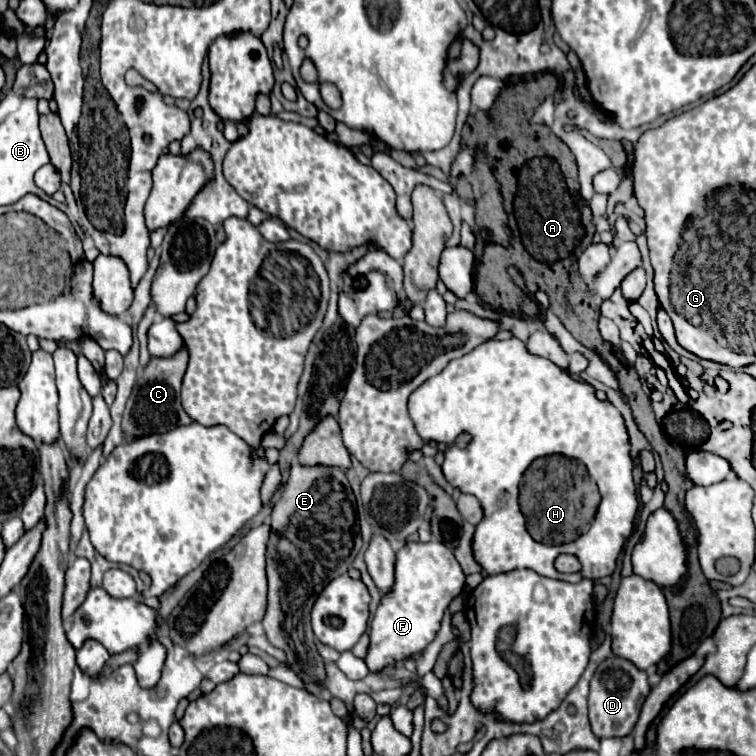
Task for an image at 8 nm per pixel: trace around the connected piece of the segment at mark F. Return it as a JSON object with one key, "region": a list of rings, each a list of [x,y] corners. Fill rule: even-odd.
{"region":[[[409,542],[397,550],[395,564],[395,586],[389,594],[383,596],[373,622],[371,622],[371,644],[365,664],[371,672],[377,672],[385,666],[403,662],[405,658],[421,652],[435,634],[439,632],[441,618],[449,602],[461,594],[465,586],[465,574],[461,572],[459,562],[453,552],[439,542]]]}

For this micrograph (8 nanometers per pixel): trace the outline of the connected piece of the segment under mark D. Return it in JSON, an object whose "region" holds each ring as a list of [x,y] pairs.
{"region":[[[611,656],[603,664],[599,664],[591,680],[591,692],[589,692],[589,720],[593,734],[599,740],[629,736],[639,720],[639,712],[645,698],[649,696],[649,690],[651,686],[647,682],[647,674],[635,668],[629,660]]]}

